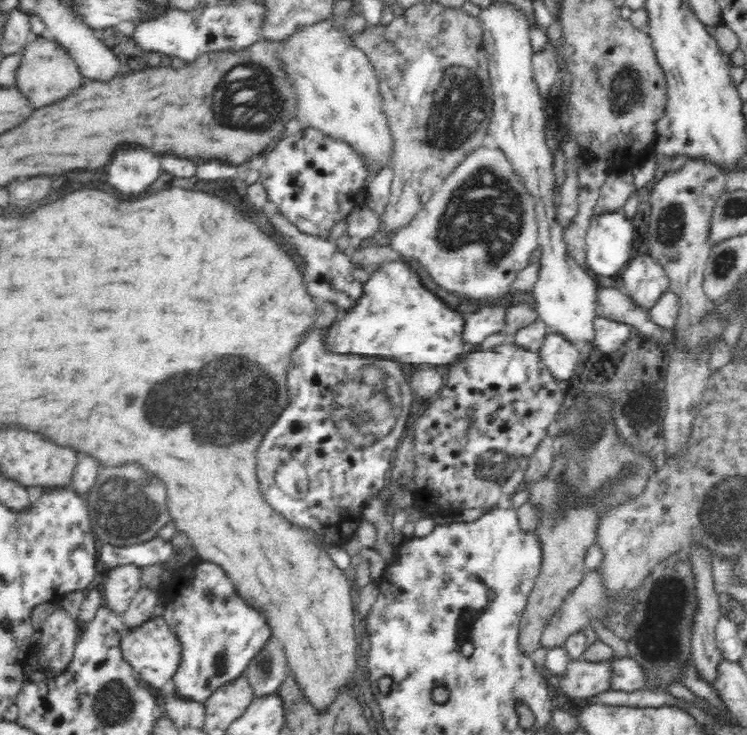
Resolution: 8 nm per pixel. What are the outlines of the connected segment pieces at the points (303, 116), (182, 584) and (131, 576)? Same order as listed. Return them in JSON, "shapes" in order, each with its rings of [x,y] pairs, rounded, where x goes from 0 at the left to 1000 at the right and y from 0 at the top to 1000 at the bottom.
{"shapes":[[[[443,26],[423,27],[420,33],[402,33],[371,61],[369,76],[378,82],[378,93],[383,95],[386,106],[396,120],[396,163],[407,174],[418,171],[419,177],[475,199],[477,207],[495,214],[506,223],[507,233],[518,224],[526,208],[526,186],[513,152],[513,132],[507,128],[509,113],[502,93],[497,88],[491,72],[474,61],[471,49],[467,35],[452,41]]],[[[270,765],[262,770],[249,770],[241,776],[241,781],[233,786],[233,803],[225,805],[222,800],[222,814],[228,816],[220,829],[220,845],[225,849],[229,860],[236,865],[237,873],[241,875],[241,903],[232,920],[232,936],[236,943],[246,951],[254,951],[273,956],[300,931],[325,918],[325,914],[336,903],[336,898],[361,876],[364,864],[364,852],[359,848],[357,838],[348,827],[327,819],[321,814],[316,799],[301,784],[300,776],[289,767]]],[[[162,769],[139,778],[139,818],[142,824],[157,835],[163,835],[177,814],[187,804],[190,773],[181,769]]]]}

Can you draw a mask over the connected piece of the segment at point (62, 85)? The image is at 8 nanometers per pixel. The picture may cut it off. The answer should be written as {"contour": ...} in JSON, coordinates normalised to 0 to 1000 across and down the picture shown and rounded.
{"contour":[[[44,49],[29,69],[29,84],[21,101],[20,118],[43,137],[48,148],[78,140],[111,117],[106,90],[91,69],[75,56],[64,54],[59,49]]]}

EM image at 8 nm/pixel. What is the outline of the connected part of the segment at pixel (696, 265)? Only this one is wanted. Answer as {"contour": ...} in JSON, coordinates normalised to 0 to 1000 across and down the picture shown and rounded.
{"contour":[[[921,215],[909,233],[892,235],[871,259],[869,275],[873,291],[870,291],[863,343],[889,366],[889,373],[896,381],[896,395],[906,403],[910,412],[904,449],[925,449],[926,445],[942,444],[941,438],[956,414],[942,397],[941,378],[953,336],[948,328],[952,293],[960,269],[971,261],[972,248],[973,238],[967,224],[957,223],[946,215]]]}

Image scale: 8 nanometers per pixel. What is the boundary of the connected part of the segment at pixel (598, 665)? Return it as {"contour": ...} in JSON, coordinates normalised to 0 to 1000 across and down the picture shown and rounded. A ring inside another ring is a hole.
{"contour":[[[822,895],[810,901],[763,898],[758,914],[748,928],[758,956],[780,955],[811,939],[821,939],[821,933],[818,933],[821,901]]]}

